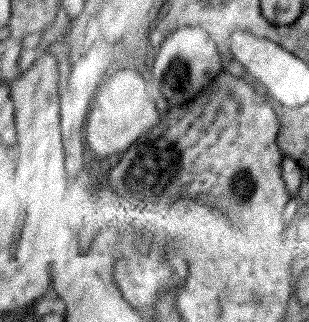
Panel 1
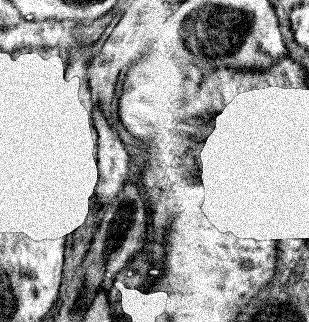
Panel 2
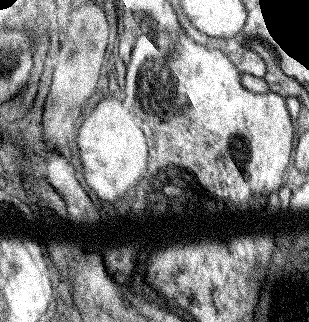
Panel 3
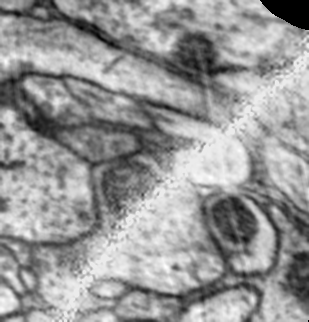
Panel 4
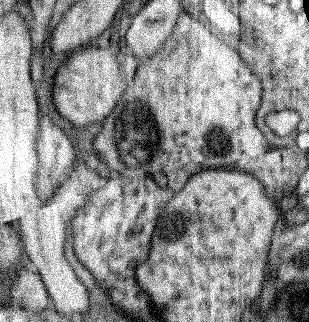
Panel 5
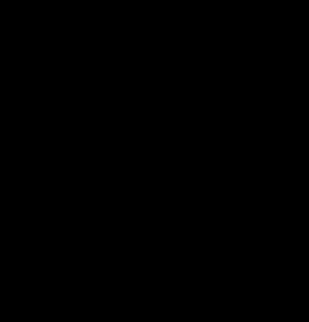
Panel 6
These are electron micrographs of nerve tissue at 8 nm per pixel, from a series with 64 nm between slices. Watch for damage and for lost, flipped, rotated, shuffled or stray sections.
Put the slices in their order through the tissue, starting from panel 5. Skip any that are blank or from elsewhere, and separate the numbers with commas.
5, 1, 4, 3, 2

